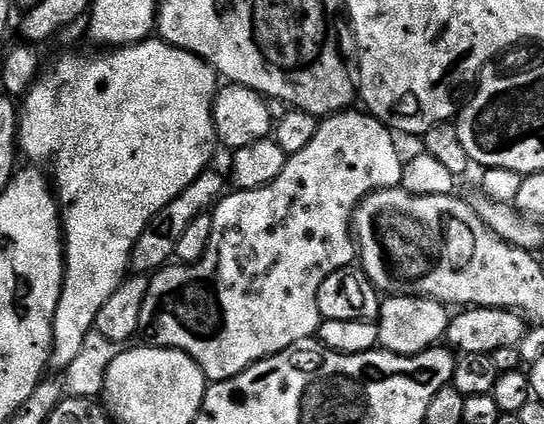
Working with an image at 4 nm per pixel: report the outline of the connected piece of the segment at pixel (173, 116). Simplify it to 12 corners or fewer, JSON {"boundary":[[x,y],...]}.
{"boundary":[[150,37],[65,55],[17,145],[53,159],[75,361],[152,219],[210,166],[219,76]]}

